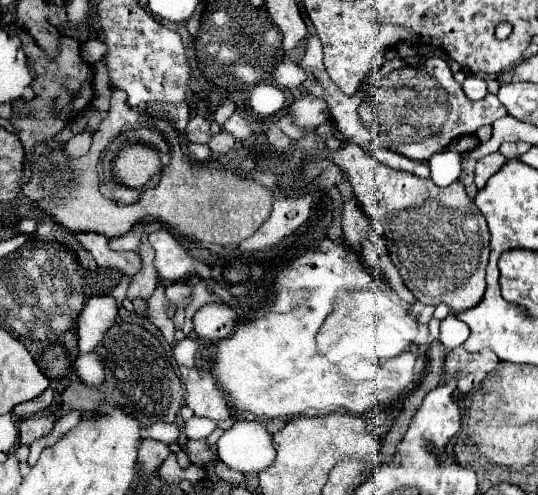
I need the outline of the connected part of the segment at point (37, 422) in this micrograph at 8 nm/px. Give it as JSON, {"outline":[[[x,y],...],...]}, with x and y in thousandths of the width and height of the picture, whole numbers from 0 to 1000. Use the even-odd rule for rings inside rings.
{"outline":[[[72,836],[72,840],[58,840],[46,848],[35,848],[35,893],[39,897],[58,897],[69,885],[84,881],[99,857],[110,848],[106,836]]]}

